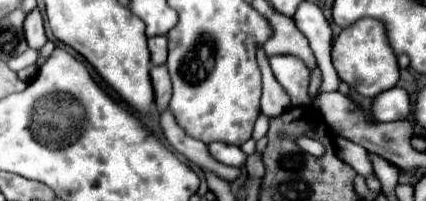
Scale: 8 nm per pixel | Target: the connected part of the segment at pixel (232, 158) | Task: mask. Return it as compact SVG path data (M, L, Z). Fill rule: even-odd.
M211 142L207 148L209 148L209 154L211 154L217 162L221 162L221 164L225 164L225 166L241 166L241 164L245 164L245 160L247 160L247 156L245 156L237 146L231 146L231 144Z

